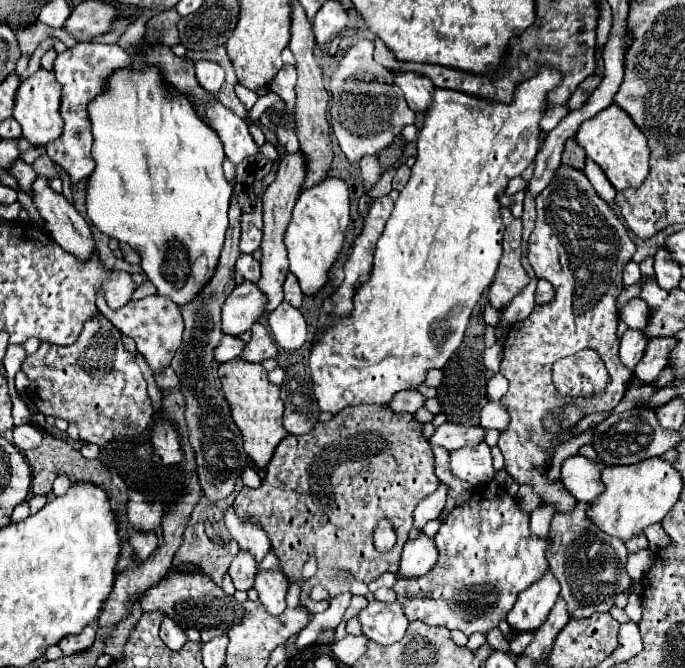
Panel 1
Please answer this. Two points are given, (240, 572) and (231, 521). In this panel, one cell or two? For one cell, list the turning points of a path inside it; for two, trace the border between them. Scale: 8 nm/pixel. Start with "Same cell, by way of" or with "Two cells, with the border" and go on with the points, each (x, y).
Two cells, with the border (240, 550), (248, 551), (249, 553), (251, 553), (251, 555), (253, 555), (253, 557), (255, 558), (255, 563), (258, 572)

